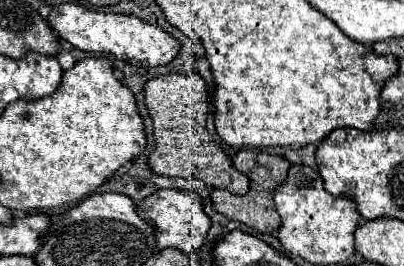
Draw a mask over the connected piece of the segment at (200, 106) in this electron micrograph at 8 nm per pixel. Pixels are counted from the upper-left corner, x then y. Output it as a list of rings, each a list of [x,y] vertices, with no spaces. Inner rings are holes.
[[[172,73],[160,75],[144,87],[146,107],[154,121],[156,149],[148,163],[154,173],[166,177],[198,177],[212,189],[228,189],[234,195],[246,195],[250,179],[236,171],[230,157],[208,133],[208,87],[200,75]]]

